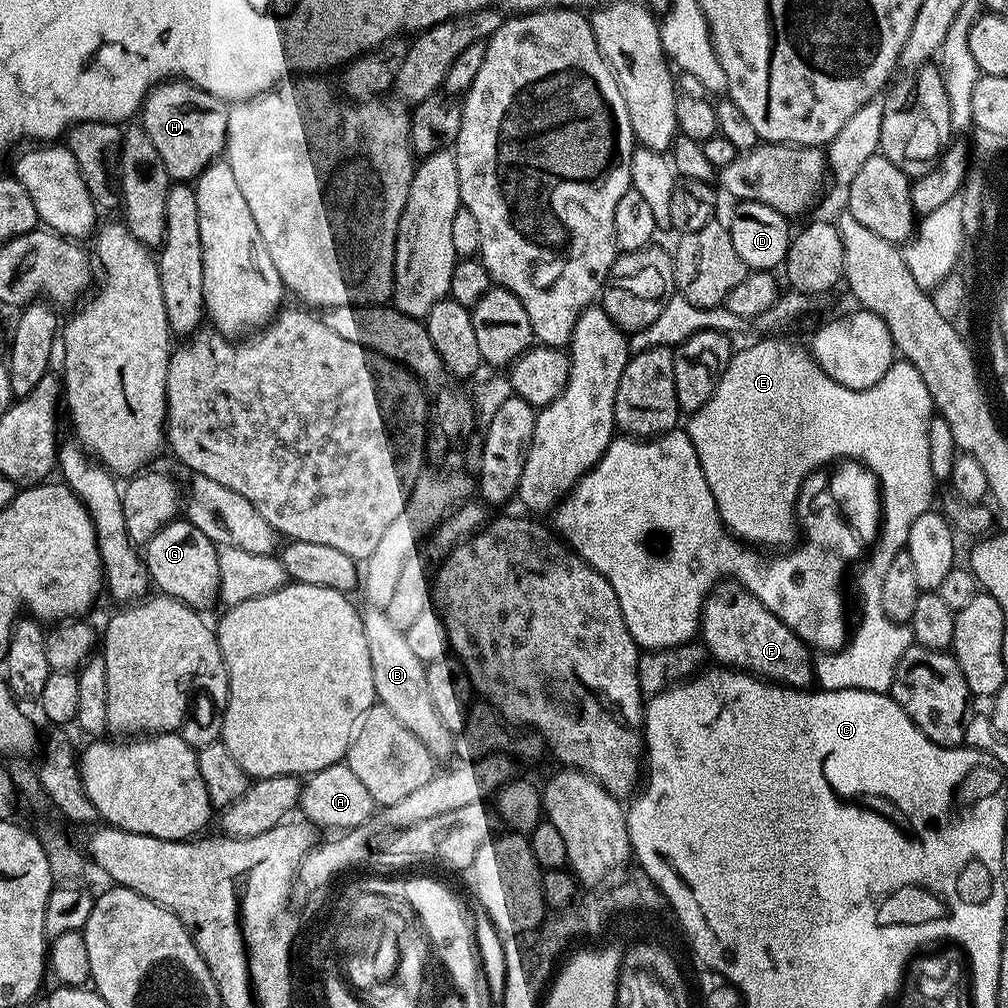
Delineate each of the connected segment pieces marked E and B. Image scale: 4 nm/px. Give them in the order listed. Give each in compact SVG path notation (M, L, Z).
M776 338L760 339L764 340L741 352L740 349L733 351L732 361L726 366L714 394L697 412L687 417L688 437L710 486L710 494L714 494L720 520L736 539L749 546L788 546L797 539L796 496L811 472L819 472L833 462L859 462L876 475L880 482L882 519L878 539L870 555L859 565L860 577L856 580L856 588L860 591L860 621L857 624L855 621L854 631L843 648L815 657L814 680L825 692L857 688L887 693L892 687L902 654L913 647L914 641L908 624L894 622L886 610L882 610L882 578L886 578L890 562L907 549L910 526L914 526L914 522L933 507L932 491L938 488L930 470L928 423L934 415L930 390L926 390L922 374L918 374L911 362L903 358L892 363L890 370L886 370L874 386L866 390L850 390L834 382L834 378L818 366L807 347L799 348L784 340L772 340Z
M368 606L365 609L361 615L362 630L366 634L366 647L370 649L370 670L374 670L377 701L424 743L433 758L451 757L454 752L454 733L442 726L442 718L438 718L438 710L434 710L434 702L430 702L425 664L407 644L403 628L394 626L394 622L386 618L383 608Z

